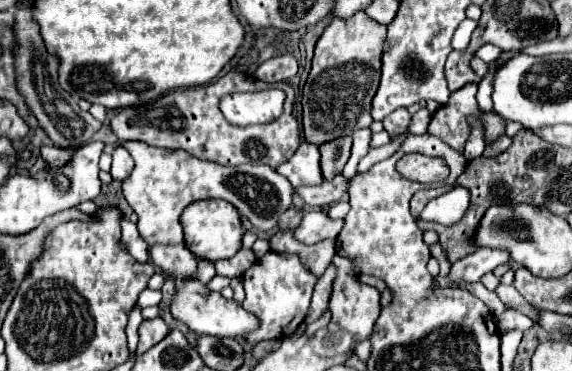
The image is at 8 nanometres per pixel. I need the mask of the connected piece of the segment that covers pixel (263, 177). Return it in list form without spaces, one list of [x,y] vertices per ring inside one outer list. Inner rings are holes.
[[[126,141],[124,147],[134,159],[134,171],[122,181],[122,195],[138,215],[138,231],[148,245],[182,243],[180,211],[198,199],[222,197],[232,203],[258,231],[268,231],[270,217],[282,215],[292,205],[292,185],[266,165],[226,167],[186,155],[186,151],[170,151],[152,147],[142,141]]]

